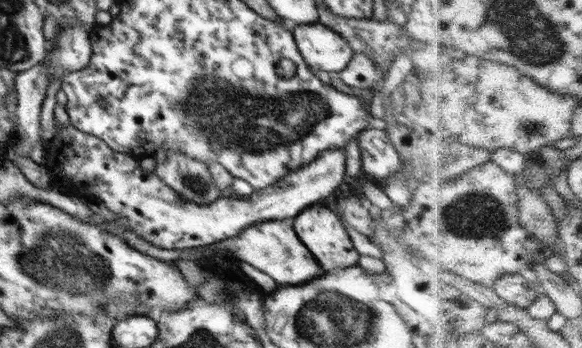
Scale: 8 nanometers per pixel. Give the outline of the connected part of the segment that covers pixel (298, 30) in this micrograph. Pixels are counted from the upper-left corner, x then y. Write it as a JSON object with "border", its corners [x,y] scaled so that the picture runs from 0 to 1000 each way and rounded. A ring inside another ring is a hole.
{"border":[[[548,63],[502,72],[502,101],[512,149],[536,204],[584,207],[610,155],[584,98]]]}

